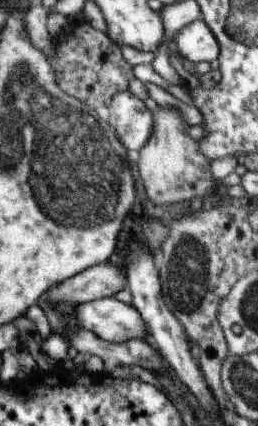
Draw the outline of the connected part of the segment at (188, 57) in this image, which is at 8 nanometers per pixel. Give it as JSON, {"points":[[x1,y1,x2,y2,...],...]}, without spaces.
{"points":[[201,18,183,26,173,40,178,55,186,64,209,63,216,60,219,54,217,40]]}

